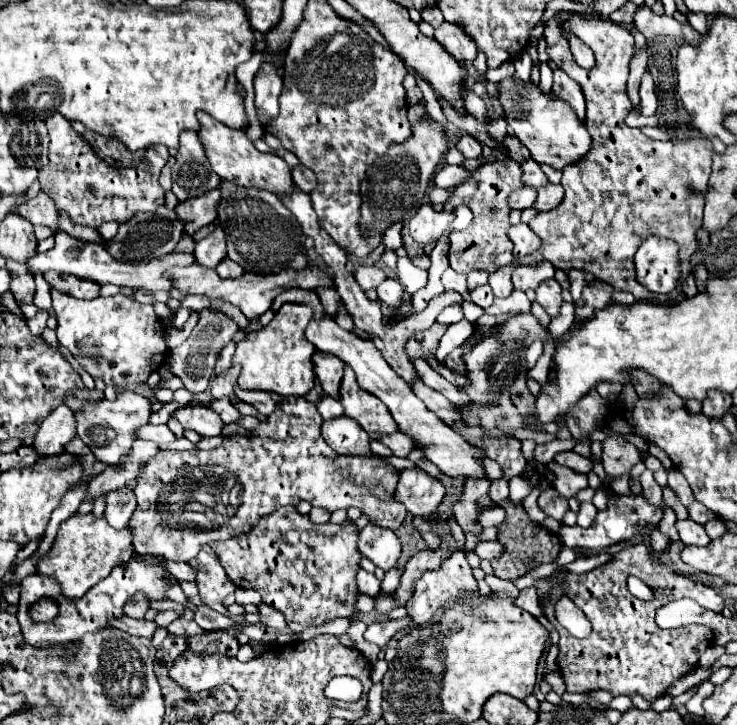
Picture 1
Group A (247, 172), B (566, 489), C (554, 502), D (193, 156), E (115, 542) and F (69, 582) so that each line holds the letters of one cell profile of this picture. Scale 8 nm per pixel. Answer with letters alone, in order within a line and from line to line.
A
B
C
D
E F

